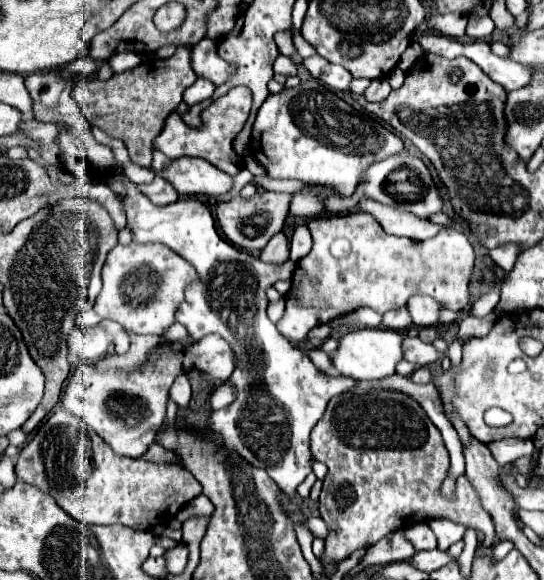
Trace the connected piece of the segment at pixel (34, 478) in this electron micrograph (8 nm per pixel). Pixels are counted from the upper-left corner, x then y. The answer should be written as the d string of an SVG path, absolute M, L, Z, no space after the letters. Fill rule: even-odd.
M88 431L88 435L92 439L92 460L91 441L84 433L78 439L78 445L72 457L76 483L78 481L82 483L70 487L68 493L54 495L54 483L40 483L42 481L40 479L40 439L38 439L40 435L36 435L20 451L18 461L16 461L16 477L52 495L56 503L80 523L90 523L90 525L122 523L126 527L140 529L140 531L146 531L164 521L170 521L188 501L192 501L194 497L202 493L200 483L182 465L178 465L176 455L171 451L166 451L158 443L151 443L146 453L140 457L126 457L126 455L116 455L96 433ZM155 454L158 454L158 458Z

